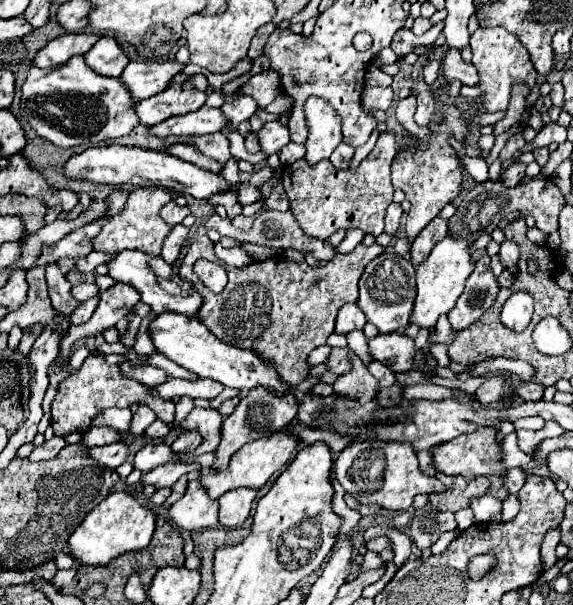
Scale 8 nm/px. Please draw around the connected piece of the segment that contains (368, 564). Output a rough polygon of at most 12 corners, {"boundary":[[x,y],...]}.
{"boundary":[[368,551],[364,555],[362,571],[384,567],[378,553]]}

